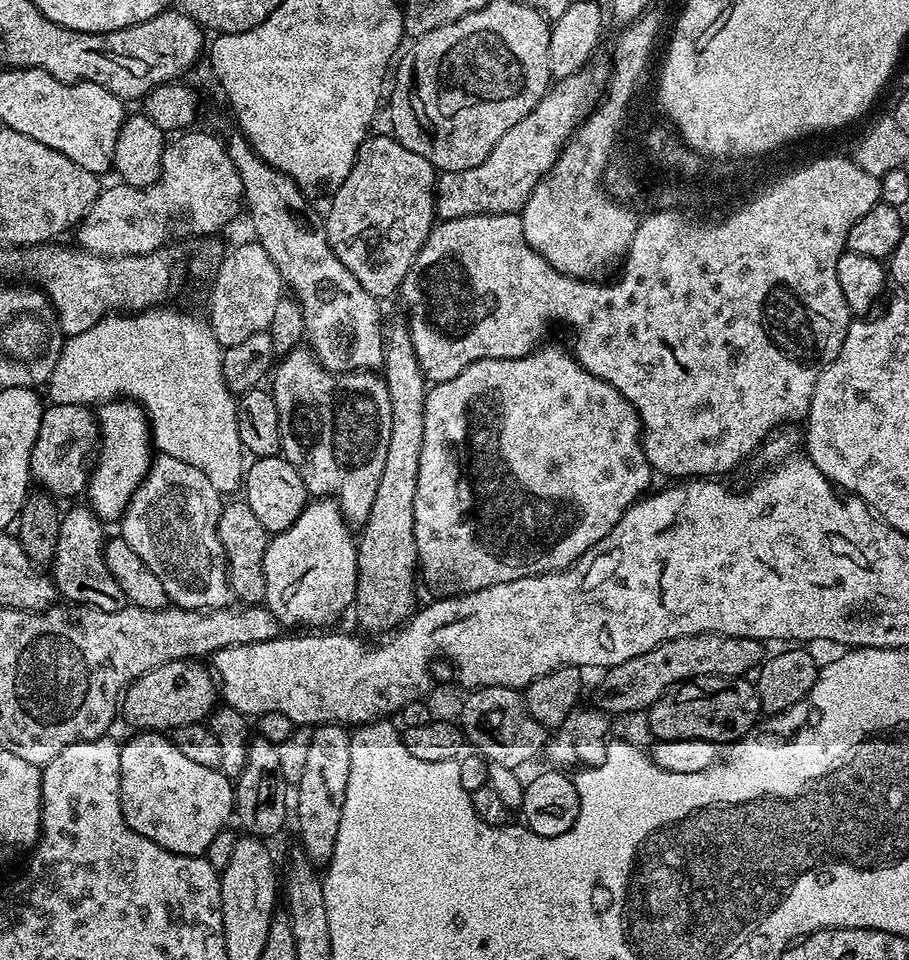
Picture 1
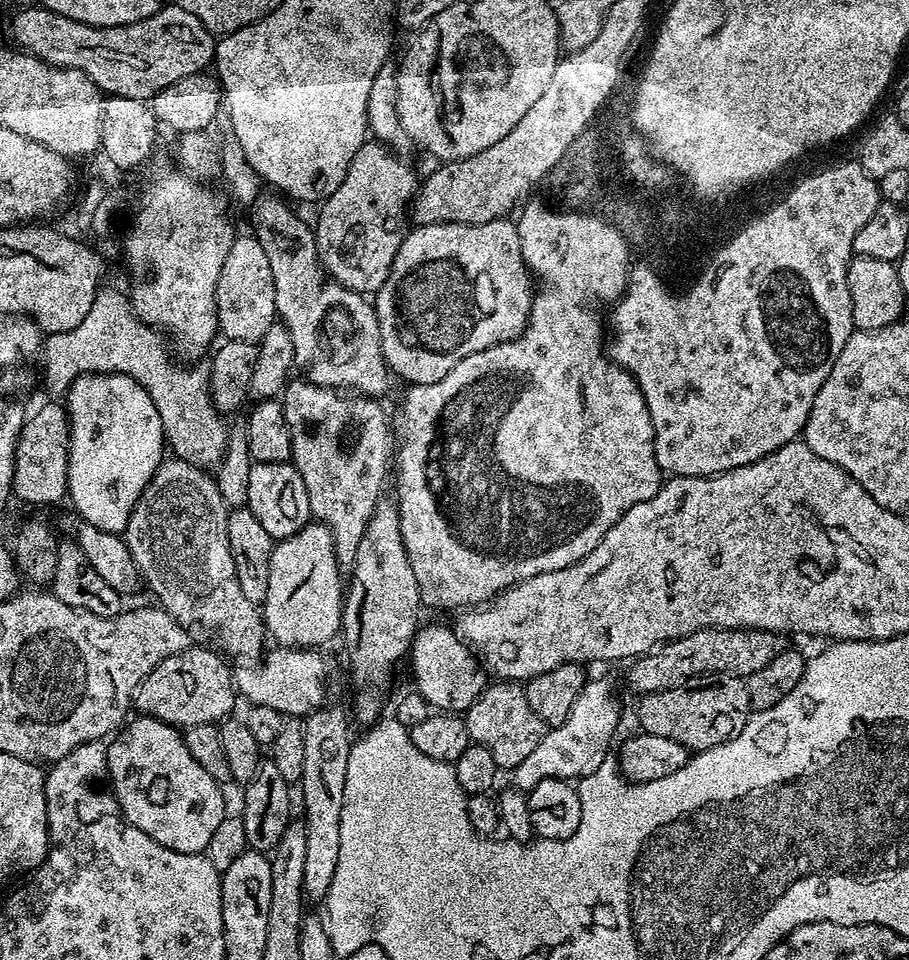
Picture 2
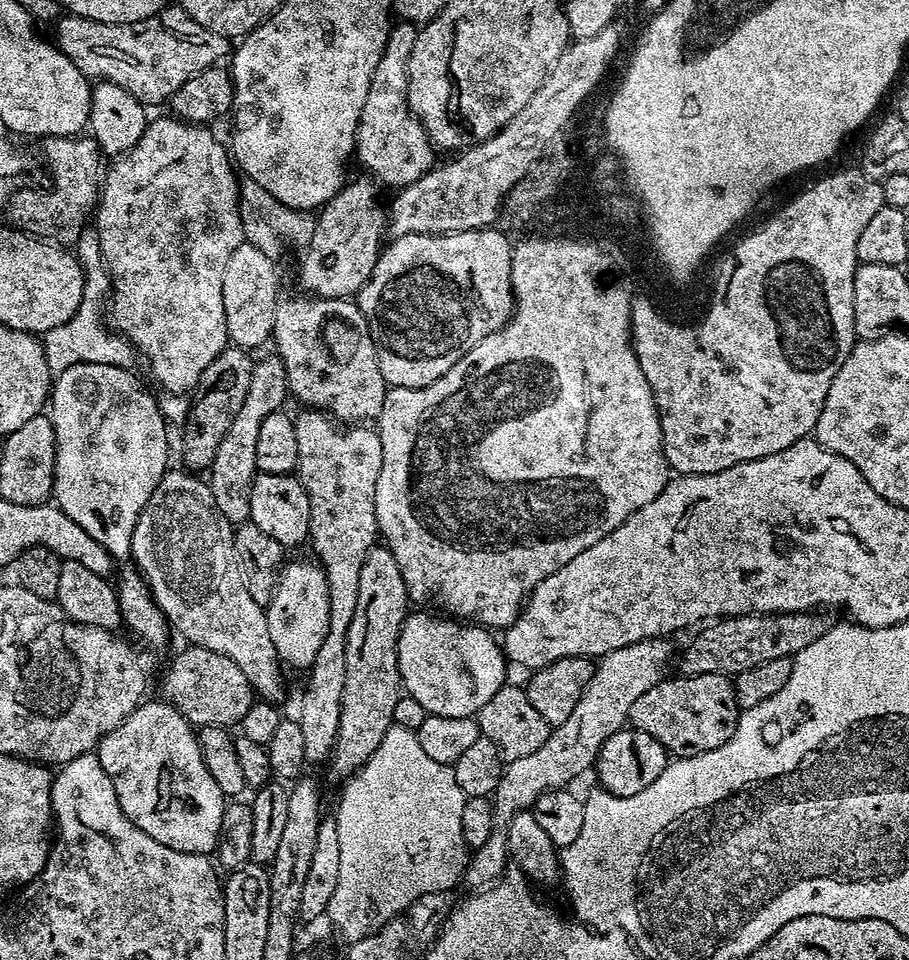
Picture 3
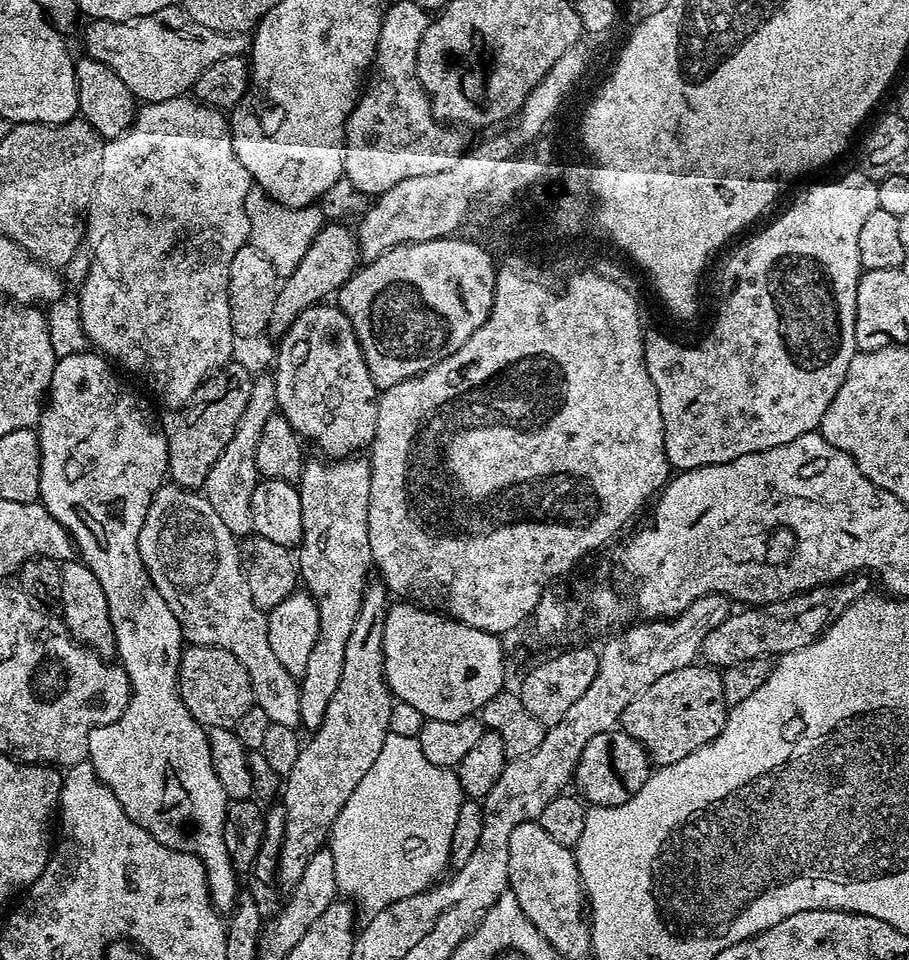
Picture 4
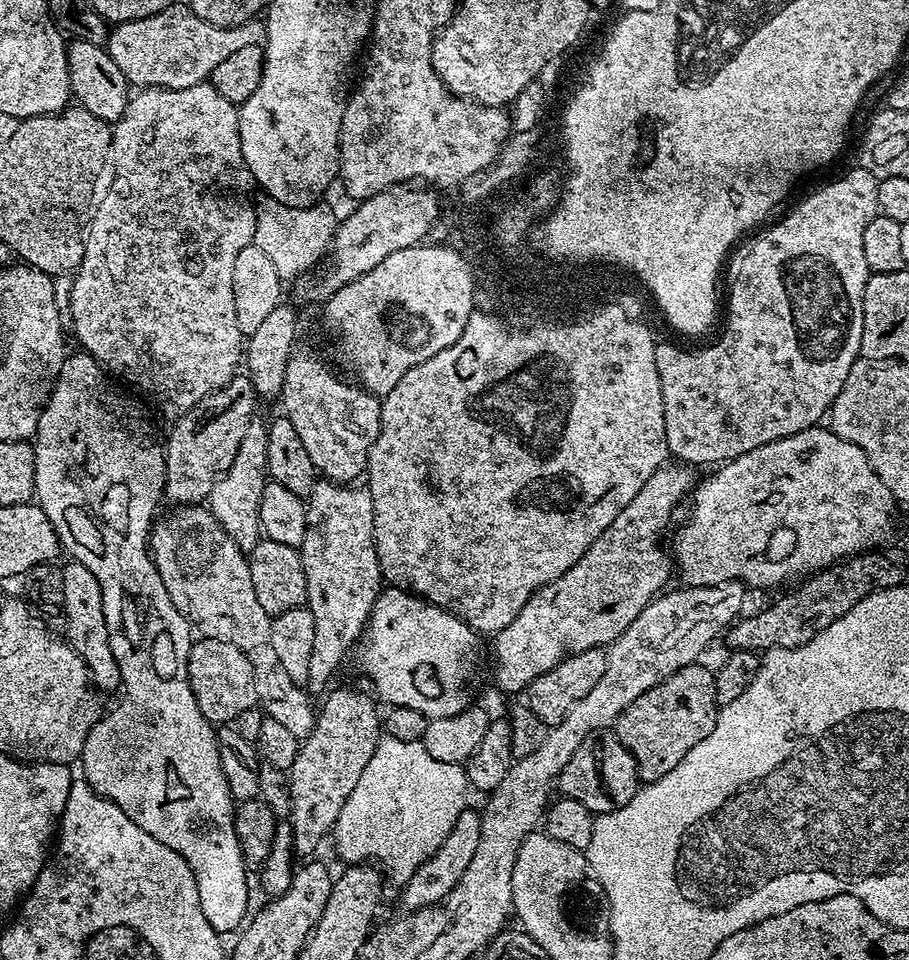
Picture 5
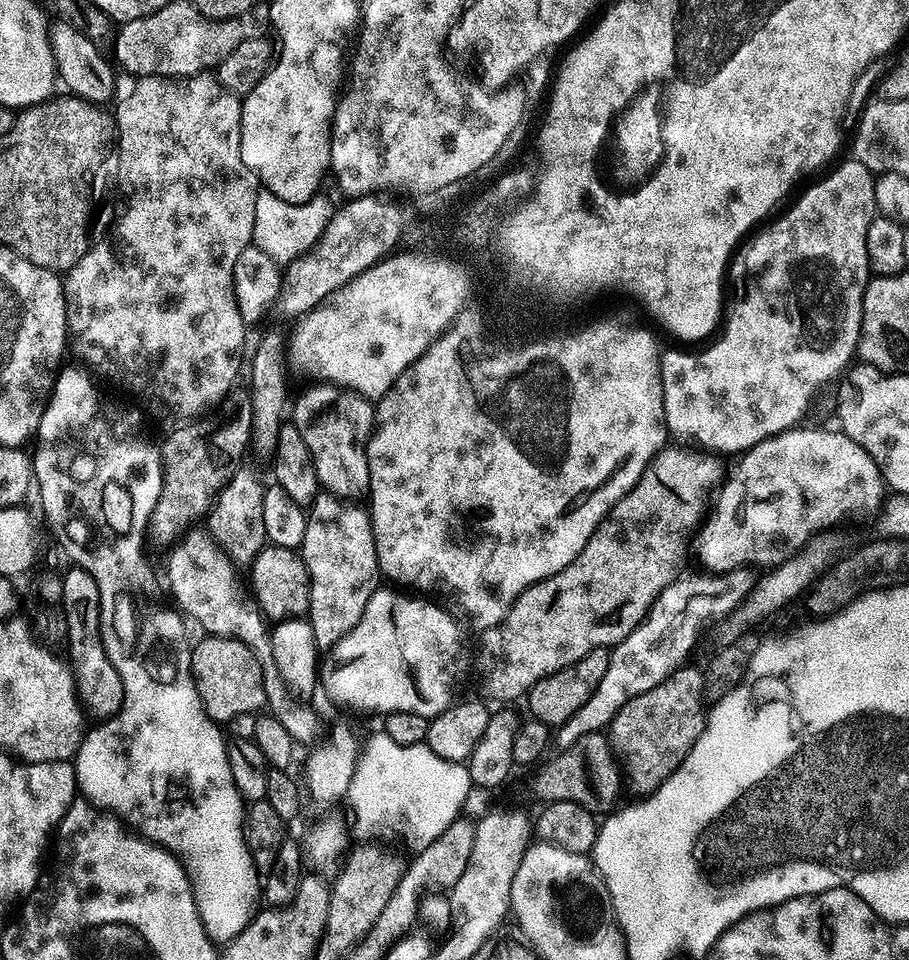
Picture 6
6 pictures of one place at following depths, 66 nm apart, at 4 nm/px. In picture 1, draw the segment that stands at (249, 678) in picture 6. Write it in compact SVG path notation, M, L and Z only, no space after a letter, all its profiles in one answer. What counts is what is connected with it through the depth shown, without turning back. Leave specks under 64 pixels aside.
M199 659L171 660L154 670L144 672L127 690L120 701L122 720L133 724L133 729L167 733L187 724L198 724L209 719L218 704L218 684L207 663Z

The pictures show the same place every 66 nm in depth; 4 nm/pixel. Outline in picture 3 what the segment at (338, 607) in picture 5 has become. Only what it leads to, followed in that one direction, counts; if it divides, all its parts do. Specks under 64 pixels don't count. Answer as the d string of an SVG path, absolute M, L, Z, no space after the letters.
M300 411L304 412L294 416L298 434L296 472L310 498L308 540L324 572L330 598L330 626L312 667L307 669L308 685L304 688L305 696L300 700L298 713L306 758L315 762L329 755L338 734L342 686L346 686L346 634L358 602L362 562L366 562L366 554L378 540L374 490L382 470L382 442L375 427L360 422L345 426L326 412Z

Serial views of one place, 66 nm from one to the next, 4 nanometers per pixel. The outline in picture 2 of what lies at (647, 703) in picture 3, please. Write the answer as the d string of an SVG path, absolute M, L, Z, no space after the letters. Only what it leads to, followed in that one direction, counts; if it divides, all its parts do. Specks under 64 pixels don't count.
M698 676L694 686L651 692L649 696L639 697L638 703L639 727L643 731L658 734L658 738L670 738L670 742L678 742L692 754L738 738L738 734L742 734L742 726L746 726L754 711L748 685L739 676Z

